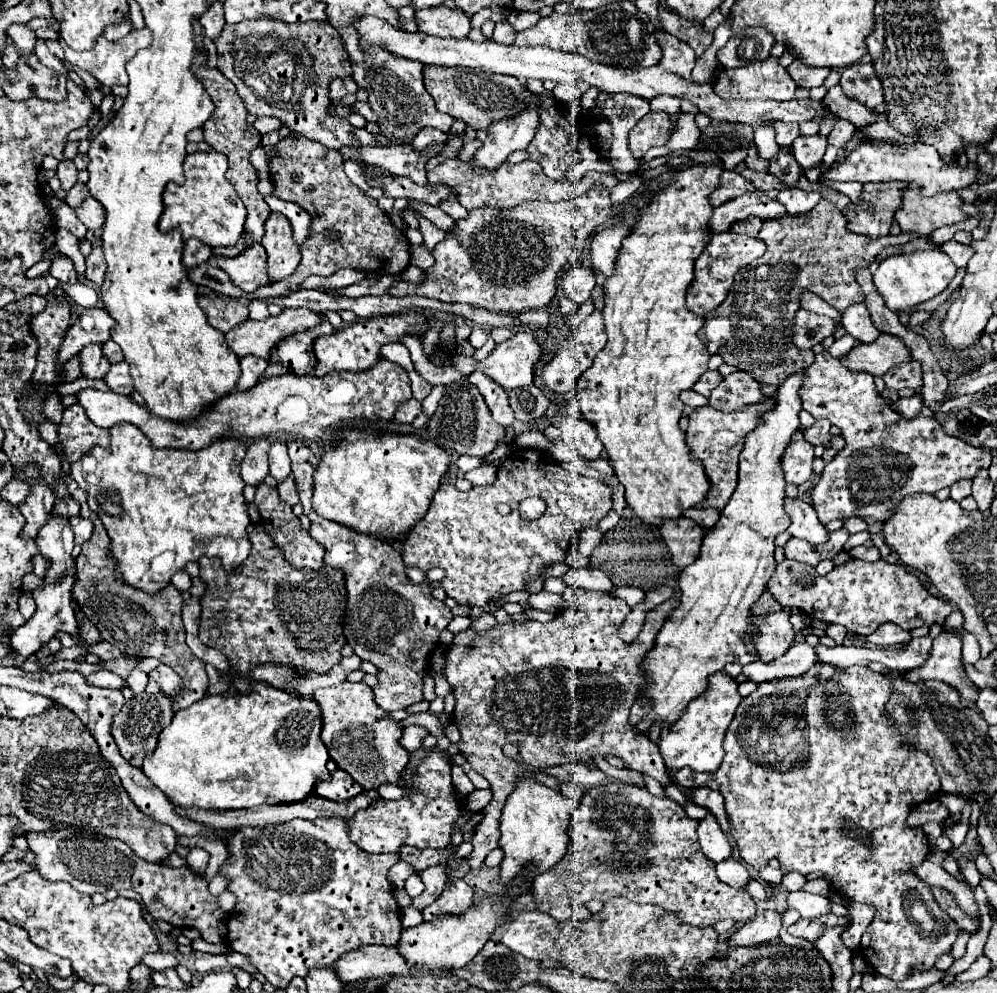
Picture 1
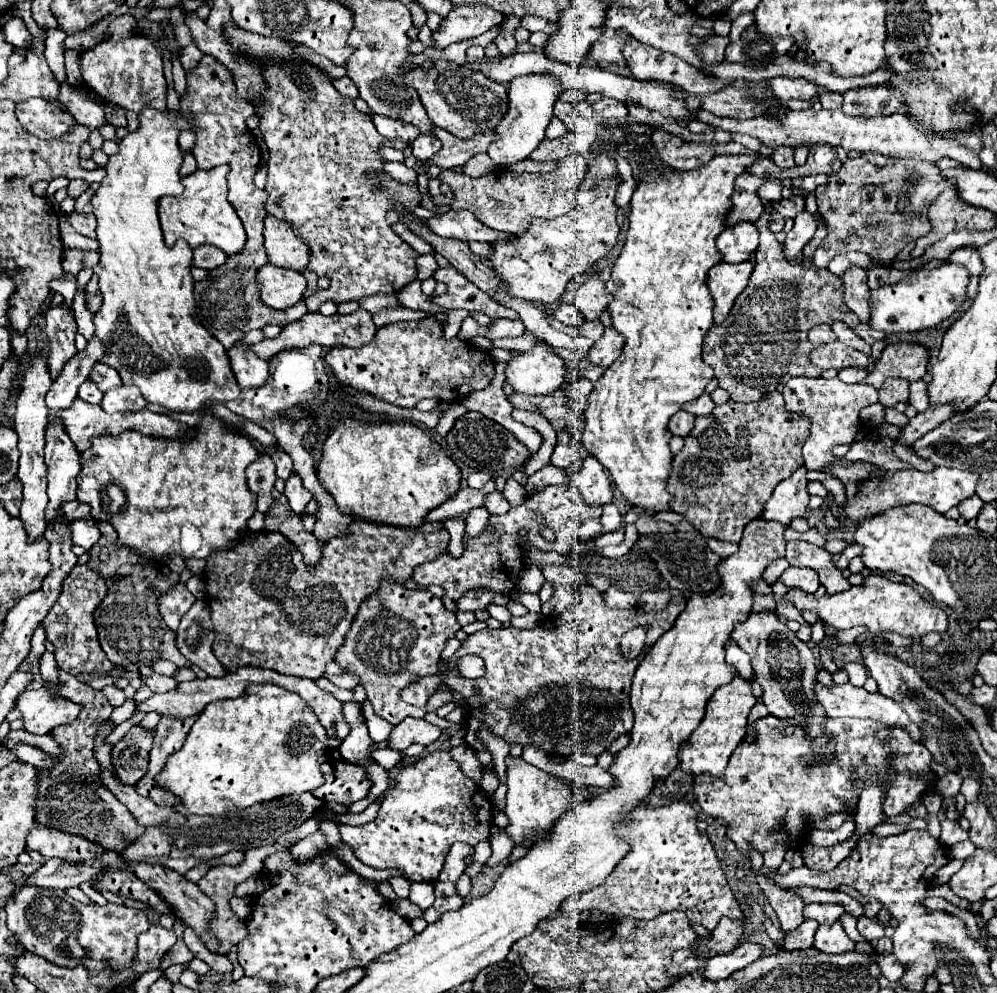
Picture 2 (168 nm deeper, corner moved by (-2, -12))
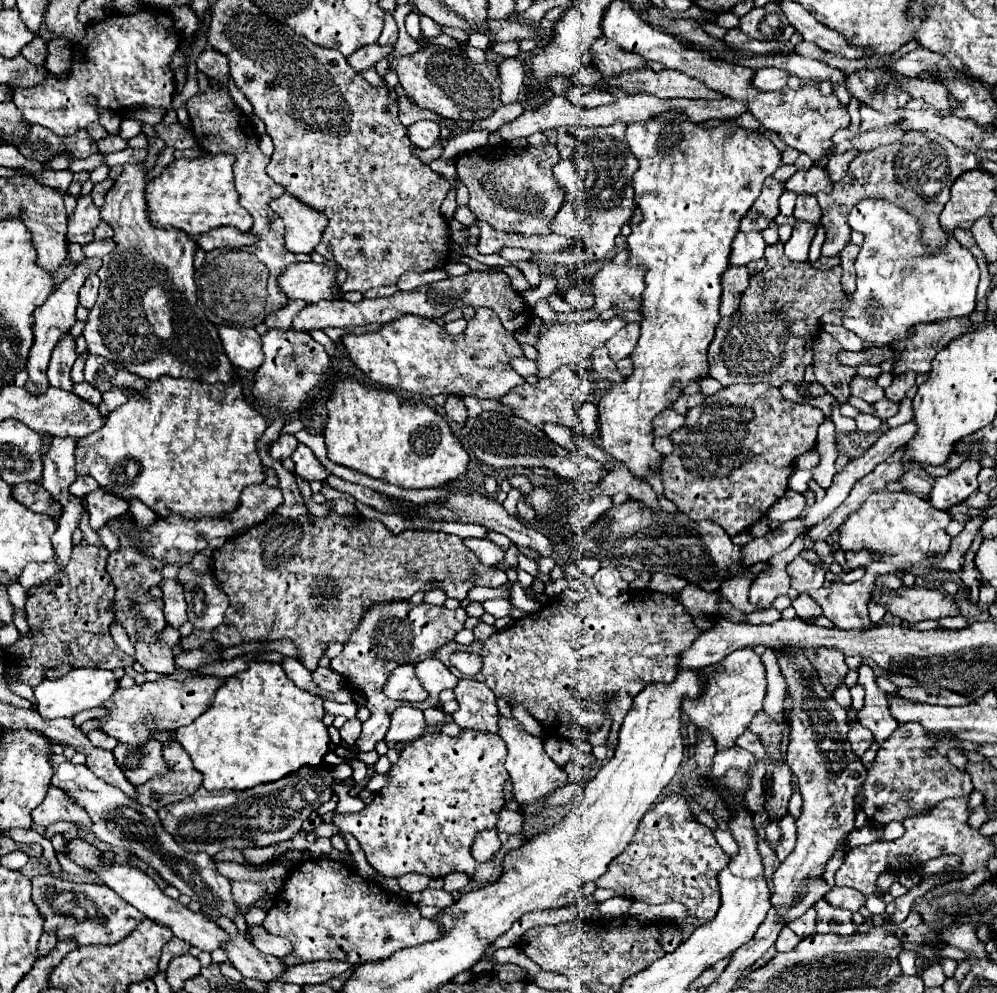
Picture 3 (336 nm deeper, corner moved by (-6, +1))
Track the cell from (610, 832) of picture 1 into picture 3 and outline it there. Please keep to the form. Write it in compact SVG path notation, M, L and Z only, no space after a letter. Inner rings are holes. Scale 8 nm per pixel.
M671 794L643 816L631 846L609 864L607 872L595 884L597 888L615 890L619 896L637 902L681 902L695 918L709 922L719 910L717 874L729 860L717 844L713 830L695 820L687 800L681 794Z

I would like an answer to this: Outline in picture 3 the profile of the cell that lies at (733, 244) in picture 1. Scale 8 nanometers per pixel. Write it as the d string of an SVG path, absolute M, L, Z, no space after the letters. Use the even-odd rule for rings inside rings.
M729 266L721 276L721 316L731 316L741 300L741 294L745 292L749 284L749 272L745 266Z

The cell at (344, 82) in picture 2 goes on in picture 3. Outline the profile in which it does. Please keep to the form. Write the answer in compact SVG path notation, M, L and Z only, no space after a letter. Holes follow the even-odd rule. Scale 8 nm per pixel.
M371 44L371 46L365 46L365 48L355 50L355 52L347 58L347 62L349 62L349 66L351 66L357 74L361 74L361 72L367 70L369 66L375 66L375 64L377 64L383 56L387 56L391 50L393 50L393 46Z

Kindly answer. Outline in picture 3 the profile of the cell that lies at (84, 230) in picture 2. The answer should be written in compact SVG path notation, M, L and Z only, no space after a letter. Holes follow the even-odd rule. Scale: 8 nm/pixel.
M89 196L77 200L77 210L68 215L67 240L71 243L87 244L93 240L93 228L99 224L99 208Z

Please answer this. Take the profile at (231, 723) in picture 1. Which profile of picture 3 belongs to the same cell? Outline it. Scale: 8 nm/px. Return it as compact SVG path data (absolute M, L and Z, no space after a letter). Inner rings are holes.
M251 662L245 672L227 678L227 684L215 692L211 708L189 726L175 730L175 736L191 756L195 770L203 774L203 786L207 790L243 790L275 782L303 766L319 766L329 750L329 732L323 724L323 716L323 700L297 688L279 664Z

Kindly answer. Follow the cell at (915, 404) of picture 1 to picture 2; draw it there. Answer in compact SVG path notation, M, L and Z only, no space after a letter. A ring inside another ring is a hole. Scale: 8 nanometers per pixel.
M885 409L885 421L891 425L897 425L897 427L903 427L903 425L907 425L909 419L905 417L905 413L899 413L895 409Z

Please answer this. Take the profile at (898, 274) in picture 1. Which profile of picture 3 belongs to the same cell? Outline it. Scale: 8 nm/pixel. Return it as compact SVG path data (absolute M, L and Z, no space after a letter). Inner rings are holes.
M861 200L849 214L849 226L859 230L865 236L859 256L855 260L857 268L857 290L851 294L851 304L843 306L843 326L857 336L861 336L869 346L893 344L907 336L915 324L941 322L955 316L967 316L975 308L977 284L979 284L979 266L975 256L963 248L957 240L947 244L941 254L934 254L934 249L920 242L921 227L915 216L887 200Z

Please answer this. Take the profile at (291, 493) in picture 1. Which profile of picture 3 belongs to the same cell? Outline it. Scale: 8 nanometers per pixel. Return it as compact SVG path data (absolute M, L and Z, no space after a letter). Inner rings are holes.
M299 444L297 450L293 452L293 462L295 462L295 476L303 478L305 482L313 482L313 480L325 480L329 476L329 472L325 470L325 466L317 460L317 456L313 454L311 448L307 448L305 444Z

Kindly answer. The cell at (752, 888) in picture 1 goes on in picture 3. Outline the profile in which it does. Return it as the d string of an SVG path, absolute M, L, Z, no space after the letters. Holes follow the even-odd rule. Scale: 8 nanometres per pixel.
M783 928L777 942L775 942L775 948L779 952L787 952L787 950L793 950L797 946L797 942L799 942L799 938L789 928Z

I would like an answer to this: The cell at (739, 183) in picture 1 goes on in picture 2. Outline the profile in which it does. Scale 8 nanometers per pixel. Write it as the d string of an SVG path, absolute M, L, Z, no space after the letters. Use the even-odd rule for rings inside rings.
M735 191L733 195L733 209L727 217L727 225L737 225L743 221L755 223L763 215L763 201L759 199L757 193L747 193L747 191Z

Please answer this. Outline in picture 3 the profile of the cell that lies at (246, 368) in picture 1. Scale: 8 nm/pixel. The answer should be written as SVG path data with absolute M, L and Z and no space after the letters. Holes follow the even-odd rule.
M219 326L219 336L223 340L223 348L229 356L229 360L241 368L241 370L257 370L265 356L261 350L261 336L255 332L255 328L229 328Z

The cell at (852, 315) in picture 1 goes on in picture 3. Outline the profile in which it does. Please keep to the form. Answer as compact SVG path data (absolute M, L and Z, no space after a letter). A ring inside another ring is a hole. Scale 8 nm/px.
M825 324L823 326L825 332L829 332L845 350L863 350L863 340L859 336L855 336L855 332L843 328L843 326L831 326L831 324Z

